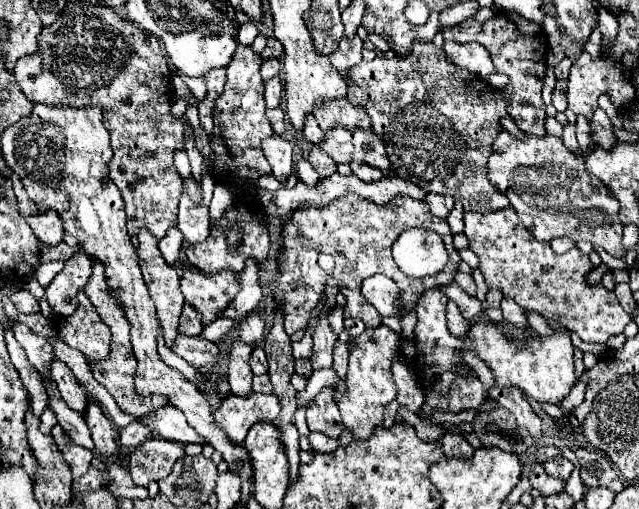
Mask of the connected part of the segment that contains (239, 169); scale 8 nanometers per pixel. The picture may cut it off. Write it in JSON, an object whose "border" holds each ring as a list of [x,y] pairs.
{"border":[[[236,40],[236,54],[226,66],[226,76],[228,76],[226,86],[214,106],[215,127],[210,147],[220,162],[208,162],[208,170],[214,176],[222,176],[222,180],[226,180],[228,186],[236,178],[258,178],[258,176],[270,174],[270,164],[264,158],[260,142],[262,138],[272,136],[274,132],[264,116],[266,112],[264,98],[262,98],[264,80],[258,74],[260,66],[262,66],[262,58],[254,54],[250,46],[242,46]]]}

